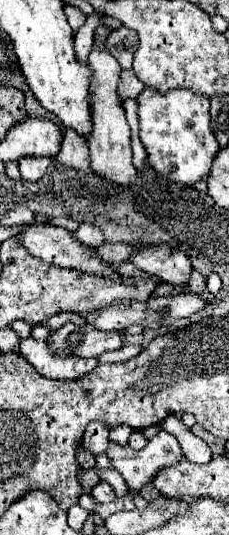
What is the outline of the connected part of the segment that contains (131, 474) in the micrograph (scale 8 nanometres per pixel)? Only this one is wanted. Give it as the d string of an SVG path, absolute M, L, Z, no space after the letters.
M159 430L143 450L119 446L109 440L105 454L113 470L117 470L125 478L133 494L137 494L143 484L151 482L155 472L159 472L165 466L175 464L183 456L181 446L175 440L175 436L171 436L165 430Z

